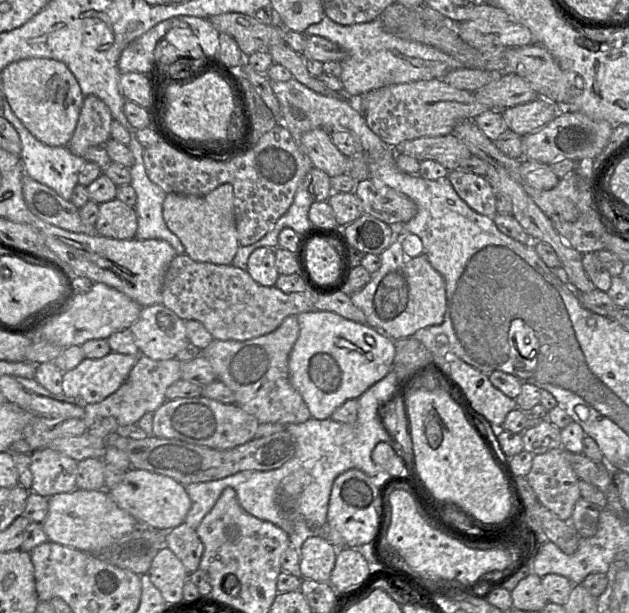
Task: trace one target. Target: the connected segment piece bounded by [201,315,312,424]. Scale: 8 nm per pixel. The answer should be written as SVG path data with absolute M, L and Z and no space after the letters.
M296 315L288 316L273 332L245 341L216 340L201 350L210 362L216 380L229 387L236 403L257 418L260 424L299 424L312 416L300 393L290 381L289 357L299 337L300 326Z

